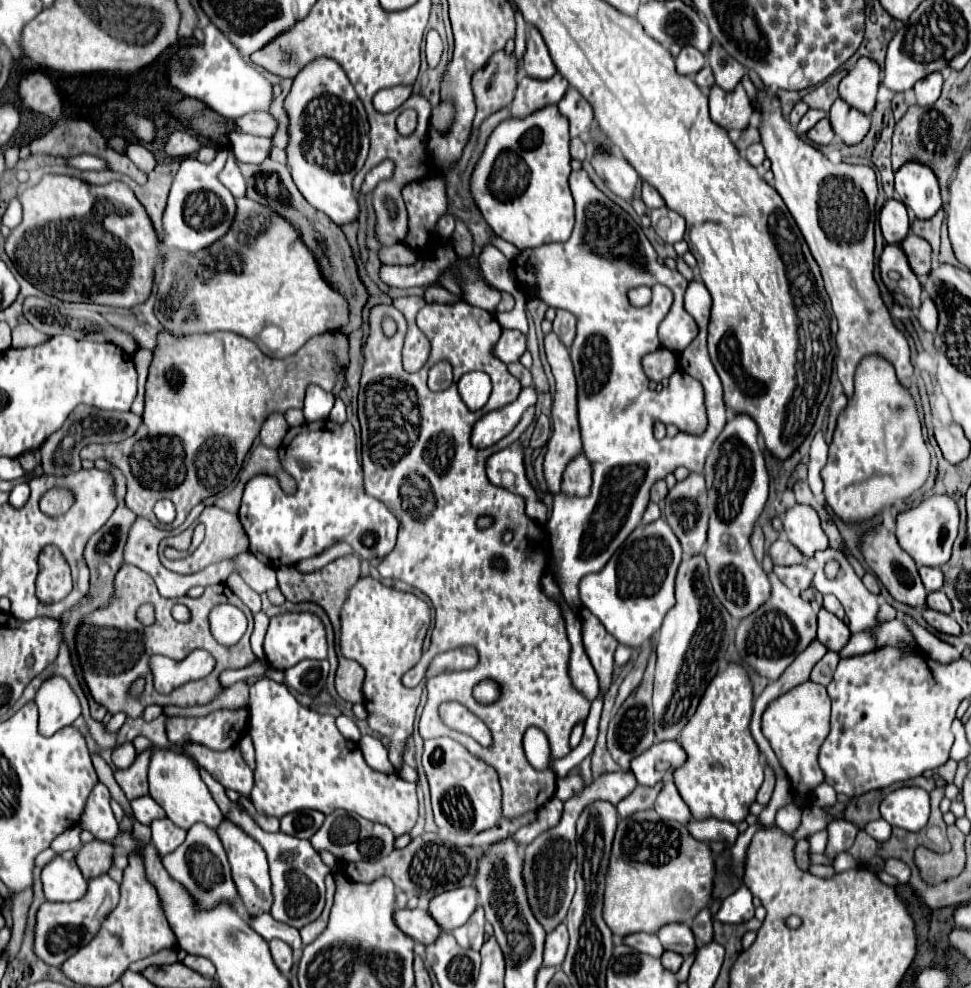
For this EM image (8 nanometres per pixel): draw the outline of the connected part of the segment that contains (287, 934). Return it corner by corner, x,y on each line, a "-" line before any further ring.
258,914
254,918
250,918
250,924
252,928
264,938
264,940
274,940
274,938
280,938
284,940
286,944
290,944
294,950
300,950
302,948
302,938
300,938
300,932
294,930
294,926
288,926
284,922
278,922
272,918
272,914

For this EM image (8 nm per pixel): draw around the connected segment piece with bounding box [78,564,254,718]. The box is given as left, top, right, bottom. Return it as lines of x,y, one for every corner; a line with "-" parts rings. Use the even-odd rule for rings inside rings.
124,564
122,570
118,572
118,578
114,580
116,582
116,588
120,590
120,594
116,596
116,600
102,608
102,610
96,610
94,614
90,614
80,630
78,630
78,656
80,656
80,666
82,666
82,672
84,672
84,680
92,692
92,696
96,698
96,702
104,704
108,708
108,712
116,714
118,710
126,712
126,716
130,718
138,718
142,716
144,708
150,706
150,704
160,704
160,706
180,706
180,708
186,708
186,706
198,706
198,704
208,704
212,702
222,690
224,686
220,684
220,674
224,670
230,670
230,668
242,668
246,666
248,662
254,660
254,652
250,650
250,634
252,634
252,626
248,626
246,634
242,636
242,640
230,648
218,644
210,632
210,622
208,622
208,614
210,610
216,606
216,604
222,604
222,602
228,602
228,604
234,604
238,608
244,610
244,614
248,616
250,624
252,624
252,612
250,608
226,586
226,584
220,584
220,586
208,586
206,592
200,596
200,598
178,598
180,604
188,606
192,618
188,622
176,622
170,614
172,606
176,604
174,600
170,598
162,598
154,586
154,580
150,578
150,574
146,572
140,572
136,566
132,564
-
142,604
152,604
154,606
154,614
156,614
156,620
152,626
144,626
136,612
-
194,648
204,648
208,650
210,654
214,654
216,658
216,668
214,668
214,674
210,678
204,678
204,680
198,680
194,682
188,682
177,688
168,695
158,694
154,690
154,684
152,684
152,676
150,676
150,658
160,654
160,656
168,656
172,660
182,660
186,658
186,654
190,654
-
140,676
146,676
146,690
144,694
134,700
128,696
128,686
140,678

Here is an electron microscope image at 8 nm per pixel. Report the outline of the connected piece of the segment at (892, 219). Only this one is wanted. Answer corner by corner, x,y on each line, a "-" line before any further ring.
888,200
880,212
880,226
886,242
900,244
910,232
908,208
898,200

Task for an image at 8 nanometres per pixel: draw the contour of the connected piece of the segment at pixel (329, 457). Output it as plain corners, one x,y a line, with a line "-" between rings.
318,420
318,422
306,422
302,426
290,428
280,446
280,462
288,470
288,474
296,478
298,484
296,494
292,496
284,494
274,476
262,474
262,476
254,476
246,484
242,496
240,522
250,538
250,552
260,562
268,566
298,564
300,560
322,552
326,546
332,546
338,540
348,542
362,560
384,558
388,552
392,552
396,544
398,520
380,500
368,496
364,490
362,484
364,476
358,459
356,432
350,422
334,424
330,420

